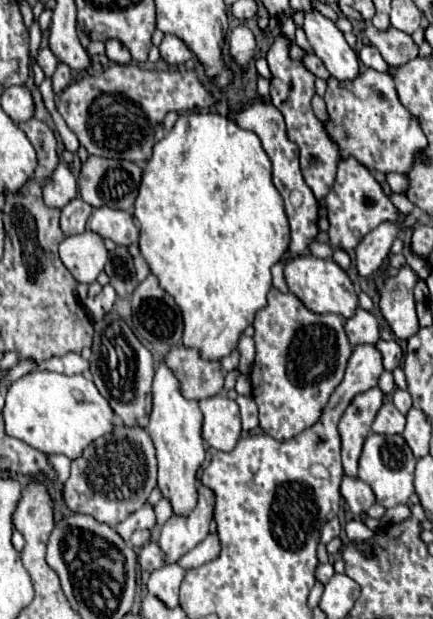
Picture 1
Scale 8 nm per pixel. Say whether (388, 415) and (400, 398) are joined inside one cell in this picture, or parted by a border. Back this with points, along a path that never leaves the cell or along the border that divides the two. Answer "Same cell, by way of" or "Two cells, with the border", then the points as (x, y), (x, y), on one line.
Two cells, with the border (389, 398), (391, 402), (394, 403), (394, 405), (396, 406), (396, 409), (398, 409), (400, 413), (403, 413), (406, 416)

